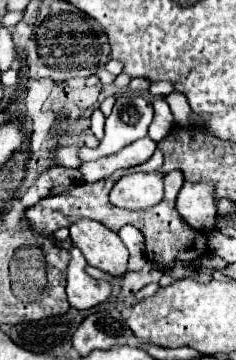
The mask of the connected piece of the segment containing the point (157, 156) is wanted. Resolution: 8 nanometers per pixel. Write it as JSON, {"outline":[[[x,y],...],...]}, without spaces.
{"outline":[[[157,148],[155,154],[151,156],[151,160],[145,162],[145,164],[141,164],[137,170],[139,170],[139,172],[145,172],[145,170],[159,170],[161,166],[163,166],[163,152]]]}

